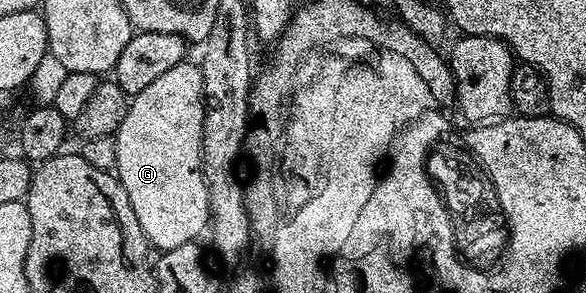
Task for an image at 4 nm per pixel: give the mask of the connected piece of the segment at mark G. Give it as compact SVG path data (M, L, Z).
M186 61L175 65L175 69L167 69L163 77L151 81L147 89L143 89L138 95L132 96L127 109L127 117L123 117L123 125L119 125L115 136L117 141L117 170L115 172L120 179L123 189L127 189L127 197L131 201L131 209L135 209L135 217L143 229L146 240L152 246L157 247L161 252L175 249L175 245L187 245L188 243L200 240L200 235L206 234L210 226L208 189L201 176L201 142L203 141L203 113L205 112L205 94L203 93L203 77L200 66L196 62Z

